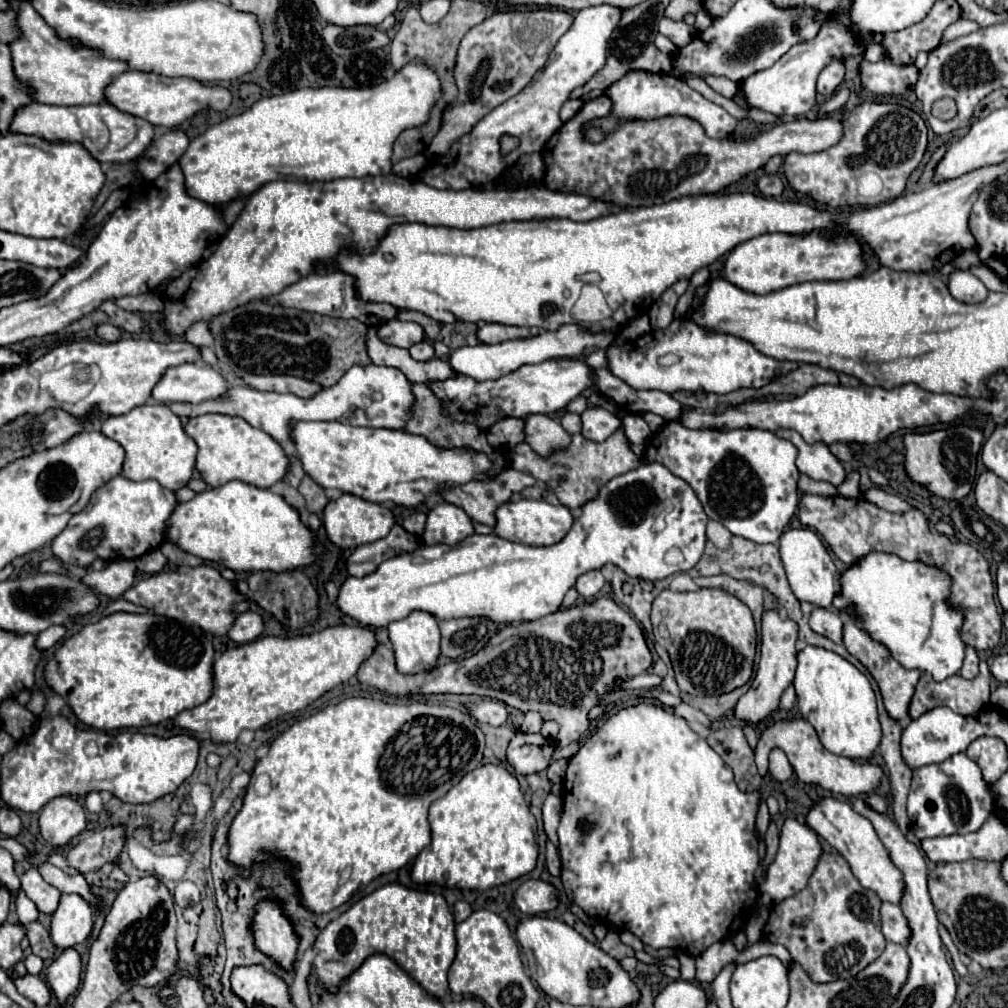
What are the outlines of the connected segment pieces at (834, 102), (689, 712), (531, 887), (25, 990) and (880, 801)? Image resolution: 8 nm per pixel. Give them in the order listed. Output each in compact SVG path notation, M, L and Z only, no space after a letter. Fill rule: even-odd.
M843 88L838 90L829 100L819 107L819 115L824 116L831 112L841 109L850 97L850 90Z
M687 704L673 708L673 714L675 714L675 716L681 716L681 718L685 718L685 720L699 720L703 726L709 726L709 718L707 718L701 710L697 710L697 708L693 708L693 706L687 706Z
M529 878L517 888L513 902L523 914L533 916L533 914L553 910L557 906L557 892L551 884Z
M15 972L11 974L19 994L23 994L27 1000L35 1002L35 1006L47 1006L53 998L49 986L45 984L45 980L41 980L41 976L33 976L33 974L27 974L25 978L17 978Z
M875 792L865 798L865 804L867 804L871 810L879 812L879 814L887 814L887 812L889 812L889 802L887 802L887 798L883 798L883 796L875 794Z

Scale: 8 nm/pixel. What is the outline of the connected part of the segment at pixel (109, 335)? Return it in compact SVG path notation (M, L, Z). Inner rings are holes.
M103 324L97 328L97 336L105 342L119 342L121 340L121 330L113 324Z

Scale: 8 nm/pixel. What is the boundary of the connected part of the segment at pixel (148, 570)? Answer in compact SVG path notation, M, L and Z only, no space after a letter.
M159 548L149 550L147 554L139 556L135 562L137 562L137 568L141 574L159 574L167 566L167 558L161 554Z

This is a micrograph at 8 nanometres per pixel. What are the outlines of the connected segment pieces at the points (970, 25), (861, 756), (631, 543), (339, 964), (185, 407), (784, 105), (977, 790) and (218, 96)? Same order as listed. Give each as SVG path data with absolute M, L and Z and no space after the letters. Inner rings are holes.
M959 18L957 22L953 22L953 24L945 30L945 34L943 34L943 40L941 40L941 42L955 40L955 38L965 36L965 34L971 34L971 32L975 32L975 30L979 30L979 24L977 24L977 22L967 20L967 18Z
M817 646L803 648L797 660L799 666L793 680L797 704L803 718L817 730L821 744L833 754L851 760L869 760L881 744L881 724L875 694L865 674L839 654Z
M641 464L639 468L611 478L601 486L599 494L581 506L567 536L553 546L523 546L503 540L495 534L471 534L457 546L433 544L419 546L413 552L393 556L379 564L373 574L363 578L349 576L337 596L337 608L355 618L363 626L385 628L389 622L405 618L413 610L433 614L437 620L485 616L493 622L525 622L537 620L559 610L569 588L589 570L599 570L605 564L619 566L627 576L641 580L663 580L675 572L691 570L703 556L707 538L707 514L695 496L693 488L673 476L663 464Z
M385 884L377 888L373 894L361 898L355 902L347 912L343 912L339 918L329 922L325 930L319 934L317 942L317 958L313 966L317 966L319 978L313 980L321 992L335 990L355 968L361 966L361 962L371 954L387 954L393 958L411 978L415 978L431 996L441 998L447 992L447 972L455 958L455 920L449 910L449 904L441 894L411 890L403 884Z
M353 366L345 376L331 388L321 390L315 398L303 400L295 394L275 394L261 392L247 386L229 386L219 398L205 400L199 404L171 402L167 404L179 418L195 418L201 414L227 414L239 416L247 424L267 432L275 440L289 440L289 424L299 420L341 420L351 426L371 426L371 428L391 428L401 430L409 418L413 406L411 382L397 368L389 366Z
M849 14L843 16L839 22L839 16L833 18L831 24L825 24L823 30L817 34L815 40L811 42L801 42L799 46L793 46L775 66L755 72L741 84L741 96L749 108L759 108L763 112L775 114L775 116L803 116L811 112L815 106L815 80L819 70L827 66L831 56L845 58L845 56L857 56L865 50L865 44L871 38L855 38L847 28L849 28Z
M955 754L941 764L923 766L913 772L913 784L907 800L911 832L923 838L977 832L995 812L995 800L979 766L967 754Z
M125 70L113 82L107 84L105 102L113 104L117 110L125 114L143 118L153 126L175 128L205 108L225 110L231 104L231 92L221 86L203 86L201 82L195 82L191 78L167 78L159 74Z

